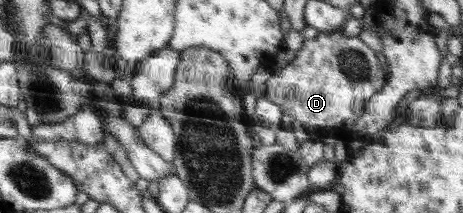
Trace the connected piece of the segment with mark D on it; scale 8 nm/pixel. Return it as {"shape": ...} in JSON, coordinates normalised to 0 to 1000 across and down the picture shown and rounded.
{"shape":[[[739,146],[689,150],[674,188],[657,183],[648,235],[637,244],[635,282],[603,333],[592,333],[572,413],[572,455],[594,479],[613,540],[650,573],[667,638],[683,638],[683,620],[700,601],[752,601],[756,582],[767,582],[793,516],[795,465],[836,380],[838,343],[823,258],[799,230],[775,169],[752,174]]]}

